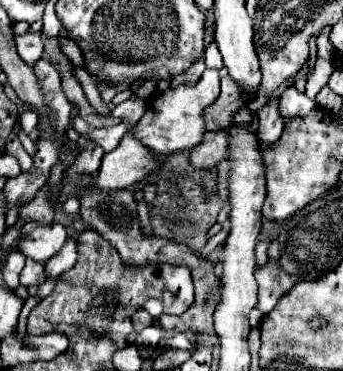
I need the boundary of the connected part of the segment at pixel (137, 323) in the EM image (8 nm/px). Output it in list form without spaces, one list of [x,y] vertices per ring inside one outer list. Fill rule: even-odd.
[[[137,309],[135,311],[135,315],[133,315],[133,327],[135,327],[135,331],[139,333],[145,325],[151,325],[153,323],[153,319],[151,319],[151,315],[145,311],[145,309]]]

